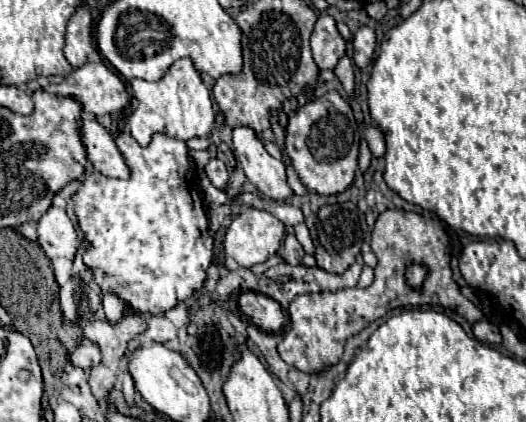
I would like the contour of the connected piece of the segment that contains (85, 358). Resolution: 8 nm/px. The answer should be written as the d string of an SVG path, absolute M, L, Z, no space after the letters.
M87 338L81 340L81 344L75 348L75 352L71 354L71 362L79 368L83 368L85 372L89 372L91 366L97 366L101 362L101 352L99 346L95 342L89 342Z

